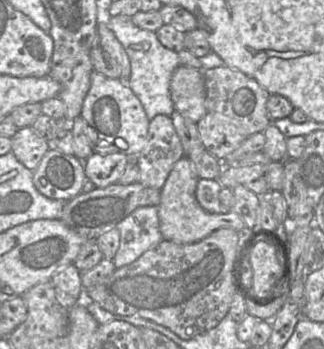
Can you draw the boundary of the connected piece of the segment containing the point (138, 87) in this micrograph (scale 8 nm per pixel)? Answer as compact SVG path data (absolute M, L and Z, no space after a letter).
M129 16L111 17L106 25L129 56L131 74L126 82L141 101L147 118L151 121L159 114L171 117L175 109L170 94L170 82L174 71L181 65L178 53L163 46L156 32L137 27Z

